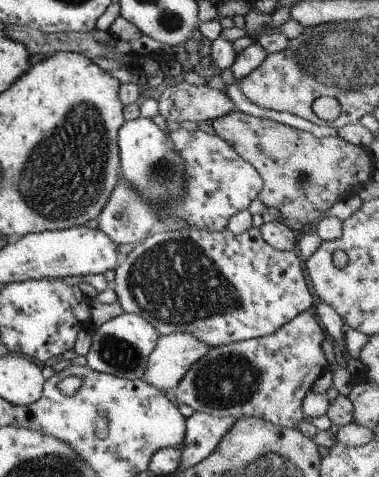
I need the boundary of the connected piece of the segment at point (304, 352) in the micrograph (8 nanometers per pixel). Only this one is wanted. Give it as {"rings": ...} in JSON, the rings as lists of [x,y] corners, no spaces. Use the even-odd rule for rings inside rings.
{"rings":[[[311,310],[303,311],[287,324],[280,326],[273,334],[210,347],[179,380],[174,390],[176,403],[211,416],[230,416],[235,419],[253,417],[274,425],[295,428],[294,424],[304,419],[300,409],[302,398],[311,390],[314,381],[328,368],[320,346],[324,337],[323,330],[319,328],[320,323],[313,315]]]}

